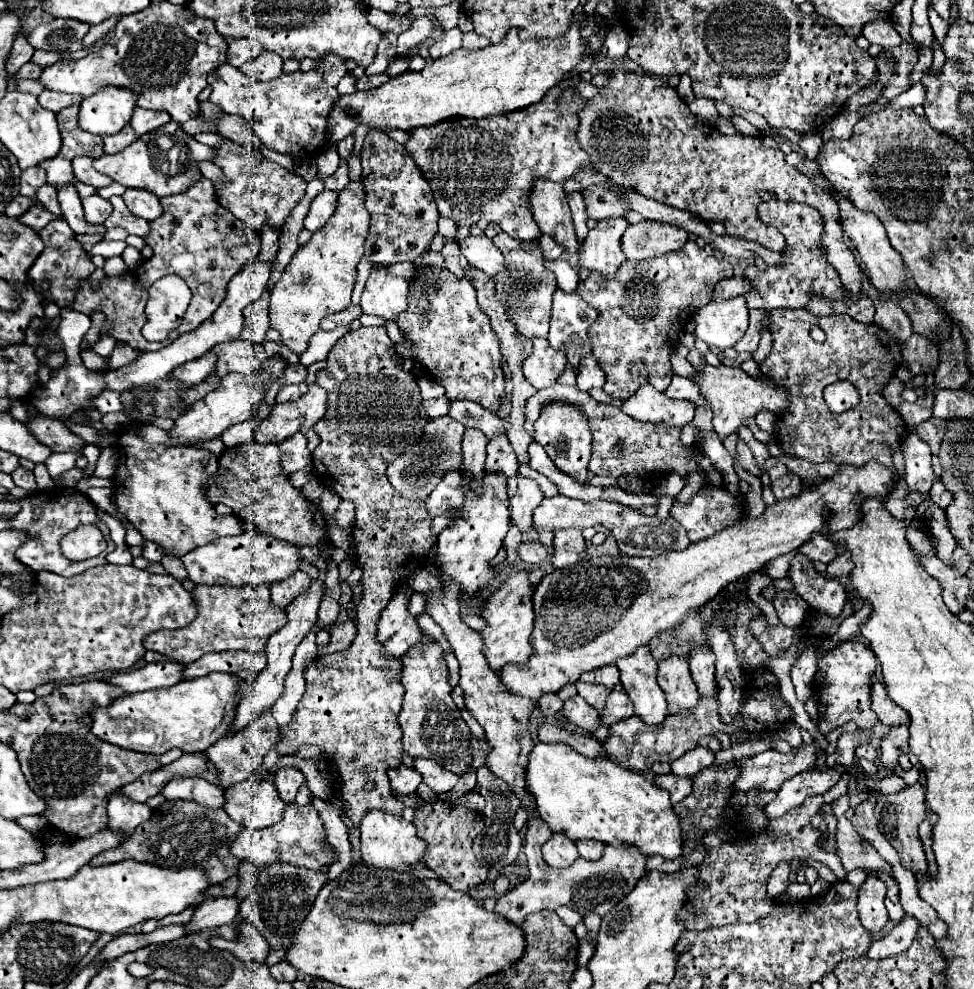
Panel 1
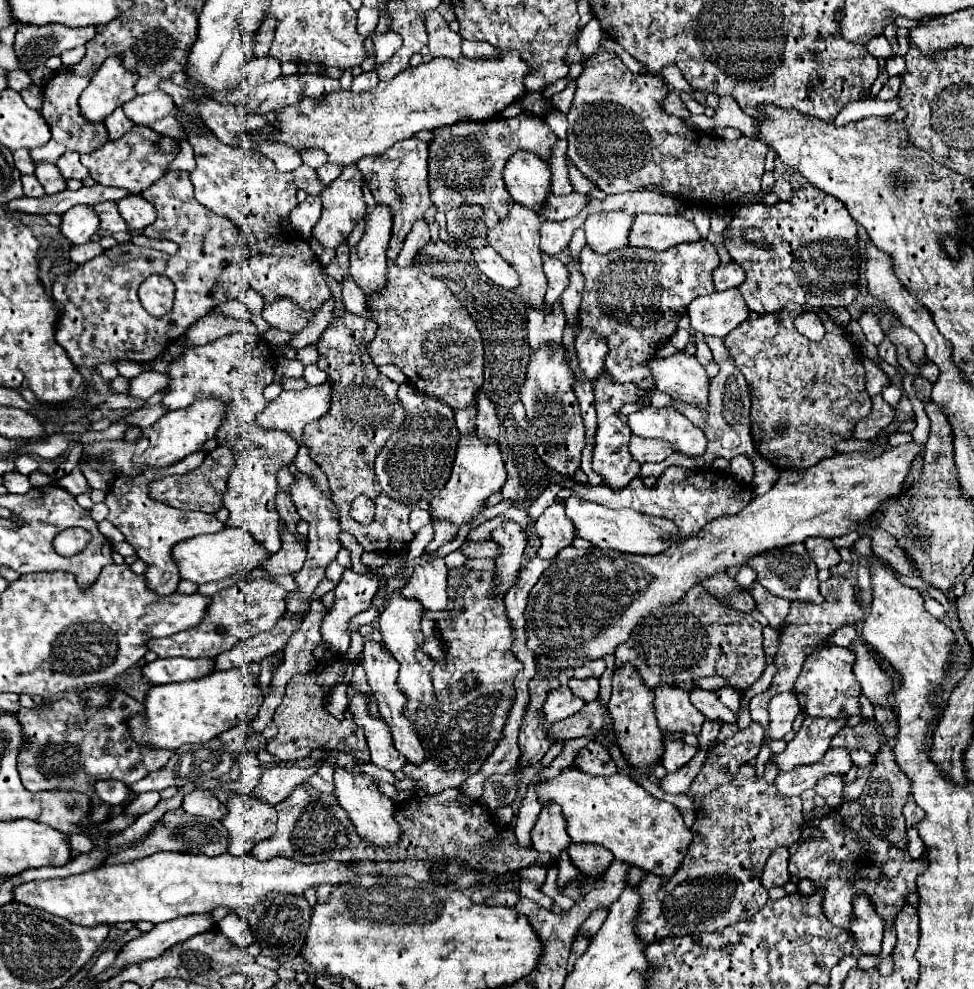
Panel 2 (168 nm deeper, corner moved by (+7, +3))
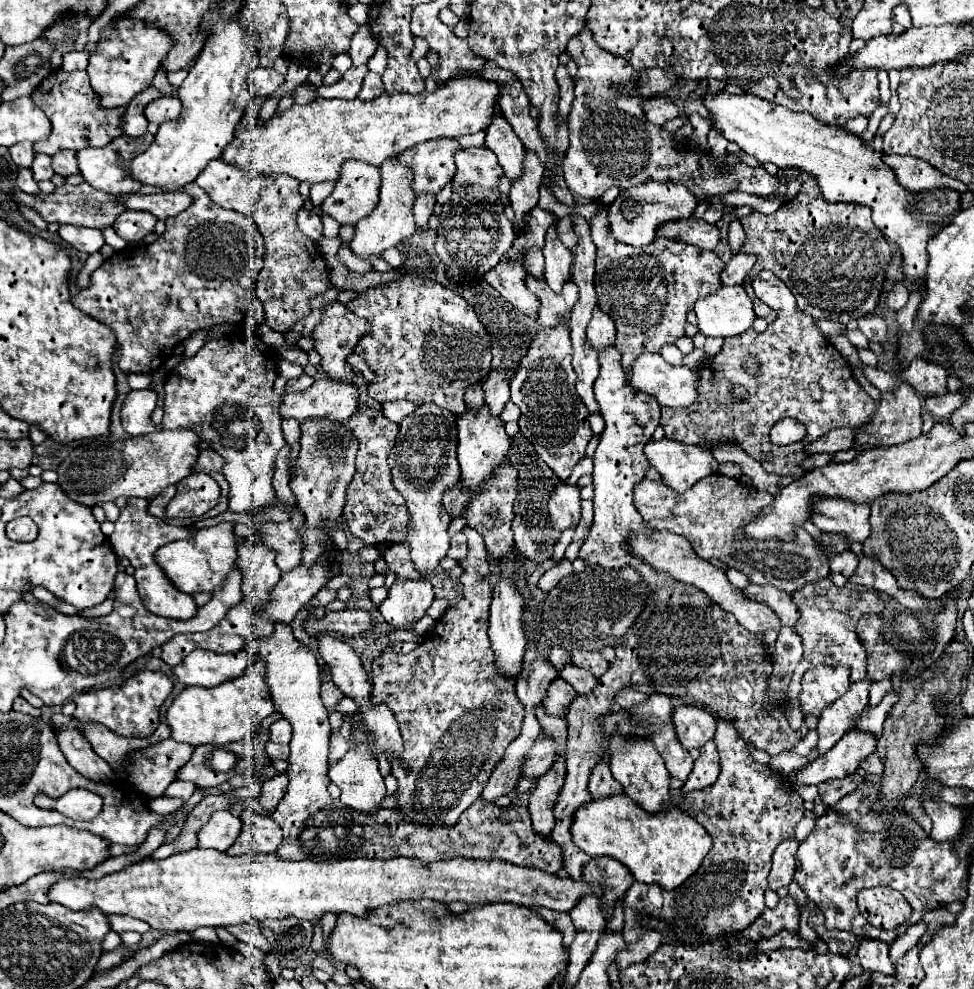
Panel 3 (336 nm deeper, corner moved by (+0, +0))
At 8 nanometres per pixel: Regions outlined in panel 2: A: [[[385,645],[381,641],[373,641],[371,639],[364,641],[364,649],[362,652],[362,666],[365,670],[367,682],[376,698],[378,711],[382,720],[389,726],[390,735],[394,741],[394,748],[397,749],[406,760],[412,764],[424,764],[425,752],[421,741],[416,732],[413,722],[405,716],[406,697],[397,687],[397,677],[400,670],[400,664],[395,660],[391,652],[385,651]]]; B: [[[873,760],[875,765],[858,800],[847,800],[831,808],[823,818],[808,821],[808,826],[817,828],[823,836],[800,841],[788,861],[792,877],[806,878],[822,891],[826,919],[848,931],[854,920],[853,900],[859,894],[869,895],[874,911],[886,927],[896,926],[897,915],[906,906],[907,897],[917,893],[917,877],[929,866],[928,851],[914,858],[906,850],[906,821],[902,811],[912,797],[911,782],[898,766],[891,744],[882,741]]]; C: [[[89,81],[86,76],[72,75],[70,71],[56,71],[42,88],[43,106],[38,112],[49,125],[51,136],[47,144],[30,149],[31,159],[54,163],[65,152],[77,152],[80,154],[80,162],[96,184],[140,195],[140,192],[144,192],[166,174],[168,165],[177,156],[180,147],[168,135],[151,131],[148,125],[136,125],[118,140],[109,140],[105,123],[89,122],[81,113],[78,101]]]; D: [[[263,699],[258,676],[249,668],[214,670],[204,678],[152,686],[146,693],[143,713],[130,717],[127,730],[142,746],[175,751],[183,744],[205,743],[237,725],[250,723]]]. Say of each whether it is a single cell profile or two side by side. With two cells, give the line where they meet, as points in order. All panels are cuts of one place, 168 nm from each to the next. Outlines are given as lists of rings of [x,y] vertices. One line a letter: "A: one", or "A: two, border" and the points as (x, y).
A: one
B: two, border (858, 800), (863, 823), (887, 842), (905, 848)
C: two, border (109, 140), (97, 149), (89, 153), (83, 153), (80, 156)
D: one

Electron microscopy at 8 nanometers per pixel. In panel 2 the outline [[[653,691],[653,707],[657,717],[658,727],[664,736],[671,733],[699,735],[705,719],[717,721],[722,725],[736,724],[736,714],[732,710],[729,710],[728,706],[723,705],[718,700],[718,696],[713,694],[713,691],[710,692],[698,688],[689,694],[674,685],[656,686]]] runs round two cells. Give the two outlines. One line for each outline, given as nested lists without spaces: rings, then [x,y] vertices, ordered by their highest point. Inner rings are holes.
[[[674,685],[656,686],[653,707],[661,733],[699,735],[705,715],[691,703],[690,694]]]
[[[694,689],[690,692],[690,700],[705,715],[706,720],[717,721],[722,725],[736,724],[736,714],[723,705],[713,691]]]

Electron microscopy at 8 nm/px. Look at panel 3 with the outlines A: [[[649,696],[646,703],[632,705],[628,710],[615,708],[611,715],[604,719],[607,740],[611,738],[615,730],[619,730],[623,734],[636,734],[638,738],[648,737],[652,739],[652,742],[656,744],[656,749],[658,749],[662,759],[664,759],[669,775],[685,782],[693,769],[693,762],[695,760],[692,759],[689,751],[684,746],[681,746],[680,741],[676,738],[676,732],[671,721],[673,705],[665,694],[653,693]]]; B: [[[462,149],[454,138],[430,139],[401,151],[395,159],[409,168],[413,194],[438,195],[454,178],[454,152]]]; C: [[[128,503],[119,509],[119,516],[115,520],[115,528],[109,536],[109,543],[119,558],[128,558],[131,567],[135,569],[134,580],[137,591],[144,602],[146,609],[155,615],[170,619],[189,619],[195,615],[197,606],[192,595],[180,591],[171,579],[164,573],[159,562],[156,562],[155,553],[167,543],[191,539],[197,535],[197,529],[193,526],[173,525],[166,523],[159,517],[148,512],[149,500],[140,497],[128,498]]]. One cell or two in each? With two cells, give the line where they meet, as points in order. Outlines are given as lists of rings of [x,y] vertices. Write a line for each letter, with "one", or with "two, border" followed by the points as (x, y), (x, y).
A: one
B: one
C: one

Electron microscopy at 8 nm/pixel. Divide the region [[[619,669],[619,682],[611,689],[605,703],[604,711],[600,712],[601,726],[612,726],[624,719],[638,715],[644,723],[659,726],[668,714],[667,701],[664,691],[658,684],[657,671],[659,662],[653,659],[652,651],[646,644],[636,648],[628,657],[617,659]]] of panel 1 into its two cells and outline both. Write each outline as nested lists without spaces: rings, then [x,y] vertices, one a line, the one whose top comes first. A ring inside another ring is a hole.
[[[646,644],[636,648],[628,657],[617,659],[619,682],[632,700],[634,715],[644,723],[659,726],[668,714],[664,691],[658,684],[659,662],[653,659]]]
[[[618,682],[606,699],[604,711],[599,713],[601,726],[612,726],[614,723],[623,722],[624,719],[631,718],[633,713],[632,700]]]

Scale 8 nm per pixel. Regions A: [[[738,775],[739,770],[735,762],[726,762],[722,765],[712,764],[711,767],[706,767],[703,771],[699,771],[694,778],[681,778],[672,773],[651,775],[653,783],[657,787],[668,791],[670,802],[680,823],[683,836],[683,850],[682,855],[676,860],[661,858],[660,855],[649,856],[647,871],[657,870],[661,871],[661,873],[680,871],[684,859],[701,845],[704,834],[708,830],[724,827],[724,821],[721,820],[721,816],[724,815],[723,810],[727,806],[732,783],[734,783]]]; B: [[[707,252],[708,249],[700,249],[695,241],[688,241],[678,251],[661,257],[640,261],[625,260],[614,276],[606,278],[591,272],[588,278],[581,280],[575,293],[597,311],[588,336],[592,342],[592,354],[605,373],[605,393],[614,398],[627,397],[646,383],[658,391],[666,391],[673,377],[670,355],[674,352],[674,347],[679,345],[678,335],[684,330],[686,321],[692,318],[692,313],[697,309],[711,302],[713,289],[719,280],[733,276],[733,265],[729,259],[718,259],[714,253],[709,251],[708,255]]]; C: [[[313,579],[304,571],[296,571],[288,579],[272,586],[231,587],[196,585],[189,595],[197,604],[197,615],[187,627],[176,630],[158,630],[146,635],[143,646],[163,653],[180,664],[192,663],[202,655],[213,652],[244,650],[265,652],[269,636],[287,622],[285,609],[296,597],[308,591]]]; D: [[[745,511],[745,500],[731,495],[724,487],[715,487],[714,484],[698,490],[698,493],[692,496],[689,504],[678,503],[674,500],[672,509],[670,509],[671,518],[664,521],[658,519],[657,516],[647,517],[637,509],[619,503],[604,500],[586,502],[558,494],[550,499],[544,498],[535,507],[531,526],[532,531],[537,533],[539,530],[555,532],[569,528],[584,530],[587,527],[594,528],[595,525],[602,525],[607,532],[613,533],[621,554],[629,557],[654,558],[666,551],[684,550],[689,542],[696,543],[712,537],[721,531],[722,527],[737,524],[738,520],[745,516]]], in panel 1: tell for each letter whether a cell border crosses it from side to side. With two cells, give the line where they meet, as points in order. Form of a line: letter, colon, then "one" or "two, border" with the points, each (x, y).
A: two, border (692, 778), (690, 792), (673, 805)
B: one
C: two, border (269, 586), (271, 602), (284, 610)
D: two, border (671, 518), (675, 518), (681, 524), (689, 541)

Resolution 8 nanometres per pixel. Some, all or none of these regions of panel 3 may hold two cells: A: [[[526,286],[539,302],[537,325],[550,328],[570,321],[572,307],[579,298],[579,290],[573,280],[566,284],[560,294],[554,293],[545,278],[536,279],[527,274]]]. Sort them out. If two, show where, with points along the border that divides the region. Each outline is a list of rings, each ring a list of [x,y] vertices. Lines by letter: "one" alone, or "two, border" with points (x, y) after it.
A: one

